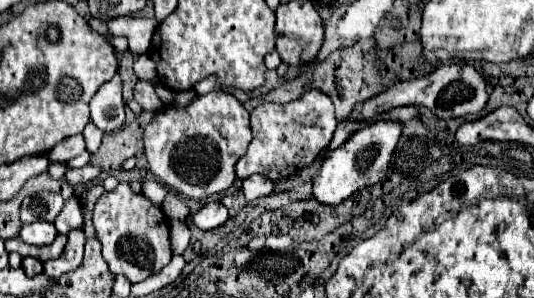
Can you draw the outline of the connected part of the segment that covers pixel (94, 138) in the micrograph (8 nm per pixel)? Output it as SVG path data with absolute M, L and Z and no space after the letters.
M89 122L89 124L85 126L85 130L83 130L83 136L85 142L87 142L87 146L94 148L94 152L96 152L101 145L103 132L101 132L93 122Z

